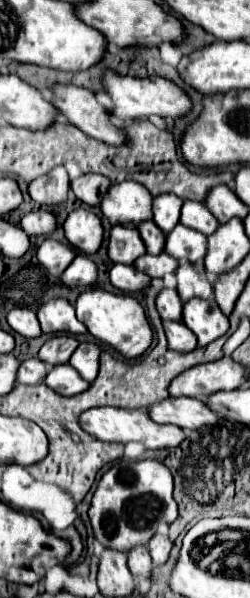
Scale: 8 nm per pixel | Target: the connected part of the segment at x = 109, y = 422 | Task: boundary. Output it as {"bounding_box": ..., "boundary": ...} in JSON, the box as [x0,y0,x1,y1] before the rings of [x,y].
{"bounding_box":[80,408,184,450],"boundary":[[[90,408],[86,412],[80,414],[80,428],[90,434],[96,440],[102,442],[120,442],[120,444],[128,444],[128,442],[142,442],[148,450],[158,450],[158,448],[170,448],[170,446],[178,446],[180,440],[184,438],[182,428],[176,426],[162,426],[156,424],[152,420],[148,420],[146,410],[122,410],[122,408]]]}

